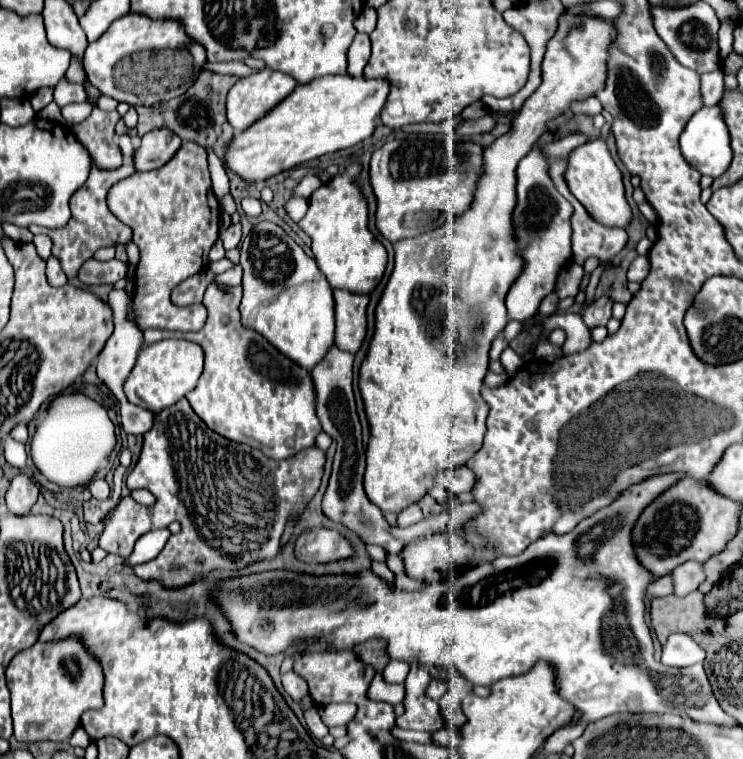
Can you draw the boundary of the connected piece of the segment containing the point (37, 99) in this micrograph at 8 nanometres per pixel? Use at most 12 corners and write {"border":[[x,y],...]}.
{"border":[[40,88],[30,96],[32,108],[40,112],[52,102],[52,88]]}

